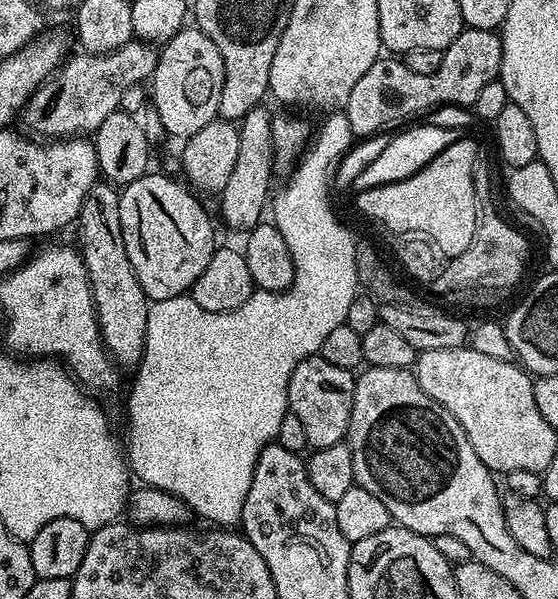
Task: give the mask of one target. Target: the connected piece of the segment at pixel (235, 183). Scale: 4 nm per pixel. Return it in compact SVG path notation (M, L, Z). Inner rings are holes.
M260 107L251 110L241 120L238 131L239 152L235 159L235 166L231 171L230 180L219 193L221 199L221 217L226 225L242 233L248 232L262 220L263 207L267 205L271 195L269 187L275 168L273 153L273 124L270 112Z

